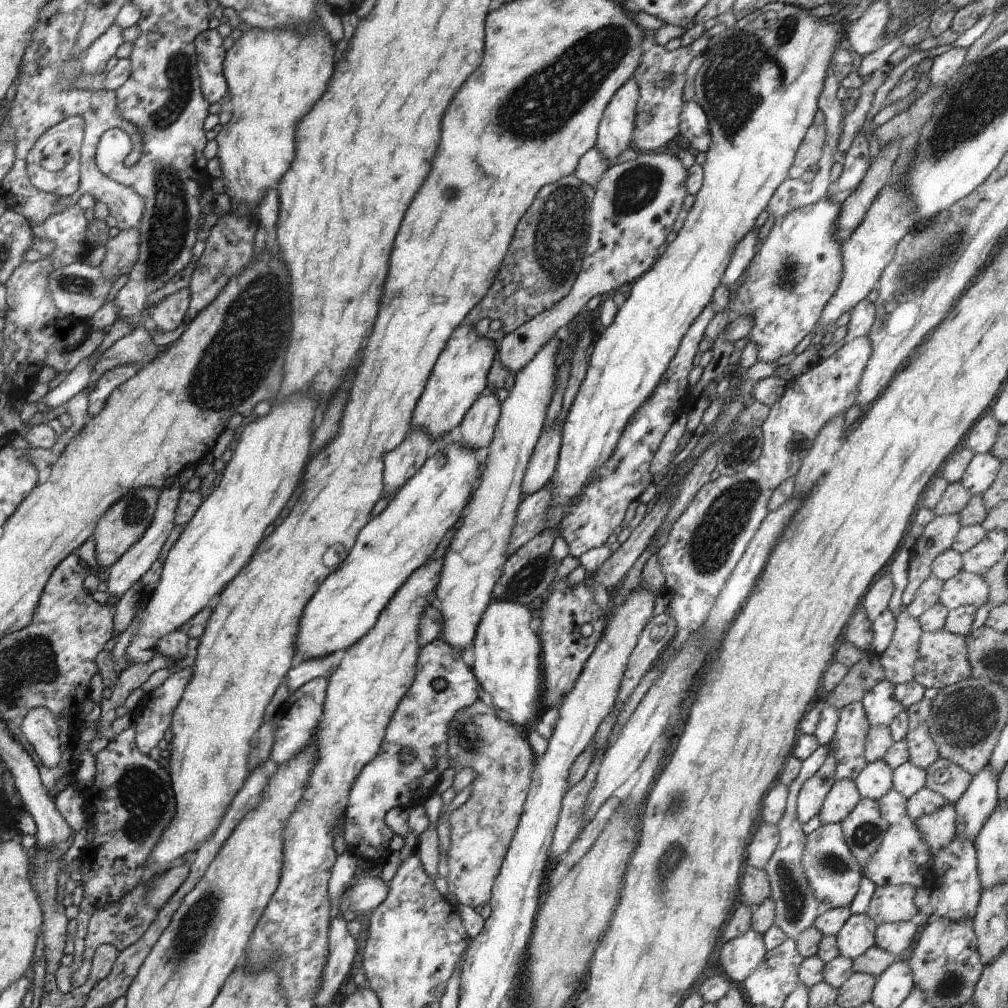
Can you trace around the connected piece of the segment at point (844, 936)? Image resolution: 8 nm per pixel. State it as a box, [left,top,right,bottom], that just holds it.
[835,914,876,961]

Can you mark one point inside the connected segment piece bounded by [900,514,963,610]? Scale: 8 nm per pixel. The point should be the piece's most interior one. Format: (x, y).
(939, 536)

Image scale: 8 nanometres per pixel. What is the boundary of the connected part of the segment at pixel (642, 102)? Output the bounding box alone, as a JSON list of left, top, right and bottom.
[632,31,712,153]

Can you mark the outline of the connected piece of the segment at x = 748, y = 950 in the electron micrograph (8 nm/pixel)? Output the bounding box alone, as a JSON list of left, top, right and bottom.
[720,929,766,983]

